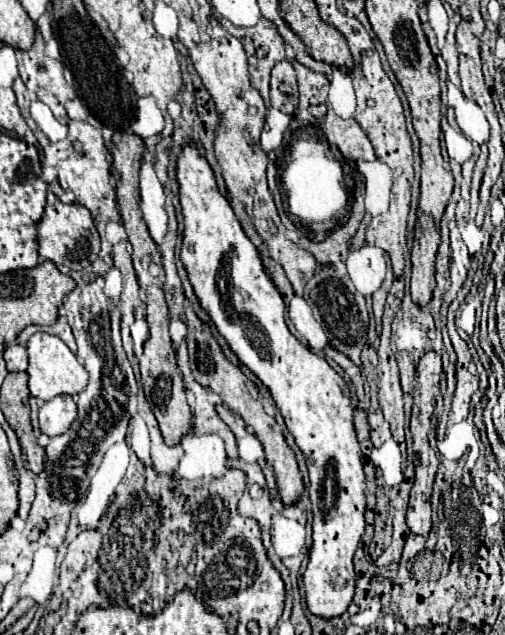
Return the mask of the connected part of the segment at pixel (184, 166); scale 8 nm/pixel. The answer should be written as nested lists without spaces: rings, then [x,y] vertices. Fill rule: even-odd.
[[[185,142],[177,158],[177,182],[179,182],[179,200],[183,208],[183,244],[181,244],[181,262],[189,274],[195,294],[201,300],[201,306],[209,312],[217,330],[225,336],[231,350],[239,360],[269,388],[281,416],[285,418],[287,430],[293,434],[297,446],[301,448],[307,468],[309,468],[309,498],[313,506],[313,546],[309,554],[309,564],[303,574],[305,600],[311,614],[321,618],[341,616],[353,598],[355,590],[355,572],[353,572],[353,554],[363,536],[365,528],[365,474],[361,464],[361,450],[353,430],[353,410],[349,402],[349,386],[345,380],[325,362],[325,358],[315,356],[305,344],[301,344],[285,324],[285,304],[273,284],[265,274],[261,256],[253,242],[243,232],[229,200],[219,192],[215,174],[207,164],[205,150],[195,142]]]

